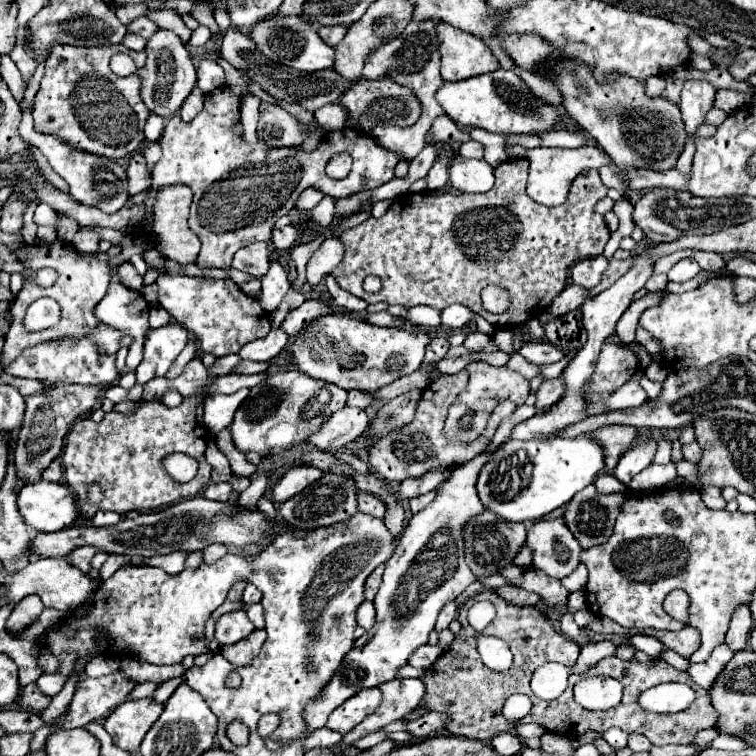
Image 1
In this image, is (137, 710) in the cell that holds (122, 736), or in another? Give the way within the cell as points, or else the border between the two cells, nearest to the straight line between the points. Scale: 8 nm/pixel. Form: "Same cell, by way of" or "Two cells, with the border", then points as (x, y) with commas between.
Same cell, by way of (132, 723)

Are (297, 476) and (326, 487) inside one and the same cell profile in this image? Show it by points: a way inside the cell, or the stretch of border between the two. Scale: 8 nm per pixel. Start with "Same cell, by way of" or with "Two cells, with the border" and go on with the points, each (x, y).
Two cells, with the border (277, 505), (301, 493), (314, 481), (321, 479), (324, 473)

